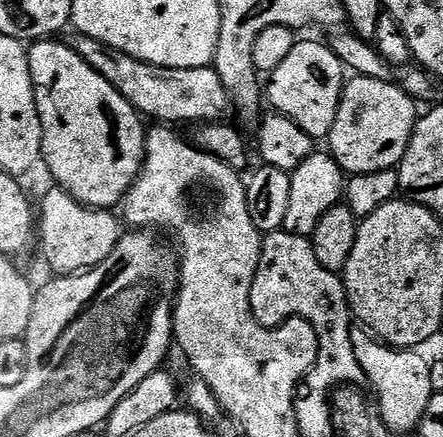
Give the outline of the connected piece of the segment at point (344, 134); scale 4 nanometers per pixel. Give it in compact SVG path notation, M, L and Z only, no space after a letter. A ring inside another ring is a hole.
M365 75L352 77L345 82L338 117L334 117L334 129L326 143L332 146L329 147L331 155L349 176L390 171L399 168L417 118L416 100L397 87L395 82L387 83Z

